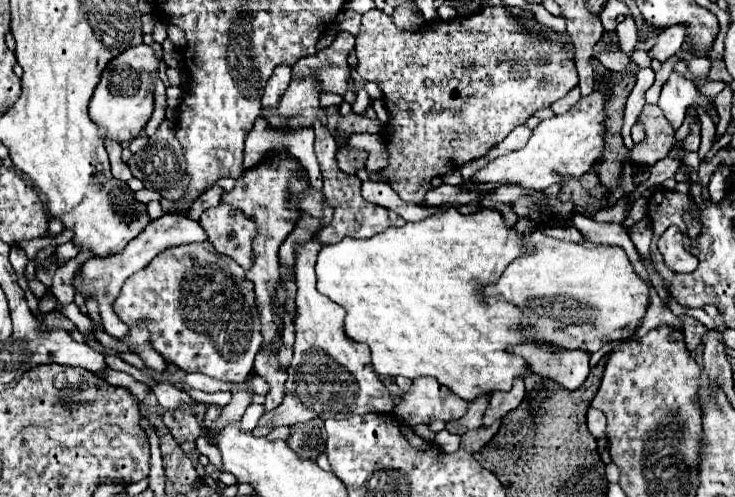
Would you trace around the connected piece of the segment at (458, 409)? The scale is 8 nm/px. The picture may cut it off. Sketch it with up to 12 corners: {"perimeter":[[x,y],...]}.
{"perimeter":[[418,378],[395,408],[406,426],[452,422],[468,402]]}

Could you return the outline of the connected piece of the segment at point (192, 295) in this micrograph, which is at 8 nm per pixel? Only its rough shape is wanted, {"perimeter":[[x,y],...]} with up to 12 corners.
{"perimeter":[[208,240],[124,282],[168,364],[246,380],[262,344],[254,286]]}

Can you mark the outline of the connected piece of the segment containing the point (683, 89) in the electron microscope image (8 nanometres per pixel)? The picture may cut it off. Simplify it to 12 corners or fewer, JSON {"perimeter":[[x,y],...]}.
{"perimeter":[[670,74],[658,106],[678,130],[690,104],[716,111],[694,84]]}

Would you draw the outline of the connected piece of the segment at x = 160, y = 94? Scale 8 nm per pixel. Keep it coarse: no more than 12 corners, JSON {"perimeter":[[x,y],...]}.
{"perimeter":[[156,78],[152,118],[144,128],[152,136],[166,118],[166,88]]}

